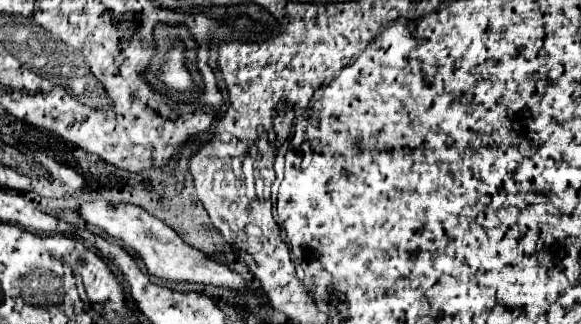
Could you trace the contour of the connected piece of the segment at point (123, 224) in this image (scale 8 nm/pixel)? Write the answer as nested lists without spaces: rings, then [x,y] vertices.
[[[104,201],[84,203],[80,207],[80,215],[86,223],[102,227],[108,235],[120,239],[124,245],[132,247],[142,261],[150,275],[164,279],[164,281],[178,281],[178,283],[200,283],[200,285],[220,285],[226,289],[236,289],[240,293],[246,291],[246,281],[238,273],[230,271],[226,265],[216,263],[206,253],[196,247],[190,247],[180,239],[180,235],[164,225],[160,219],[146,213],[142,207],[136,205],[108,205]]]

